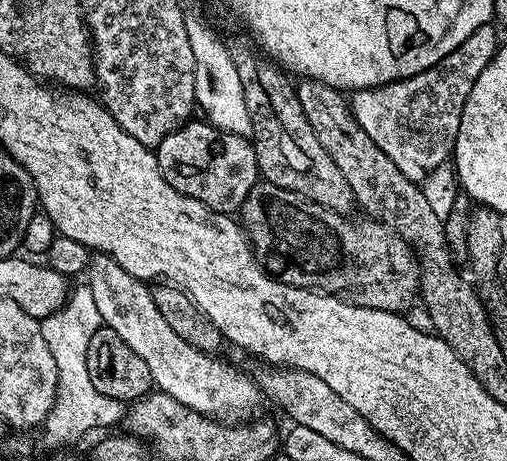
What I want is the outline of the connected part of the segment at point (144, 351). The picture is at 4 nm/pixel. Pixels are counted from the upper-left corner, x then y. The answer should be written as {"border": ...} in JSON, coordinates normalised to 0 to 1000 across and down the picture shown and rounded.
{"border":[[[201,553],[179,568],[170,616],[181,631],[203,703],[229,720],[284,781],[300,813],[302,837],[314,850],[331,855],[391,898],[428,905],[440,920],[477,918],[495,907],[491,902],[513,879],[515,837],[507,837],[481,807],[430,783],[432,777],[391,764],[363,744],[325,698],[323,683],[308,666],[304,638],[286,612]]]}

